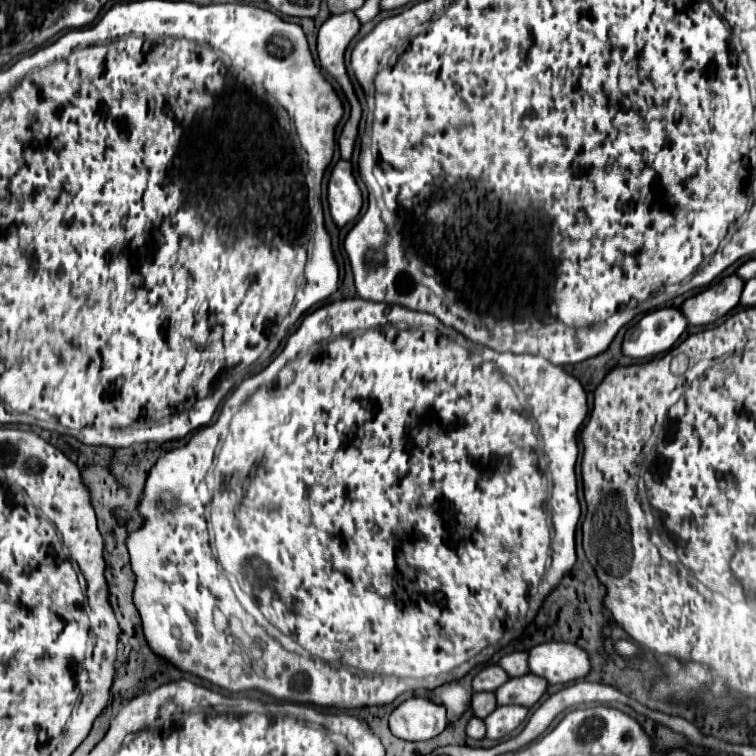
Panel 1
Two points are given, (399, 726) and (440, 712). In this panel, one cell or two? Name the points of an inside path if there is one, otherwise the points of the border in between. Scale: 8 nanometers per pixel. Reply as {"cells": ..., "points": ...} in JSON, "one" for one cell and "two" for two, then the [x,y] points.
{"cells":"one","points":[[397,715]]}

